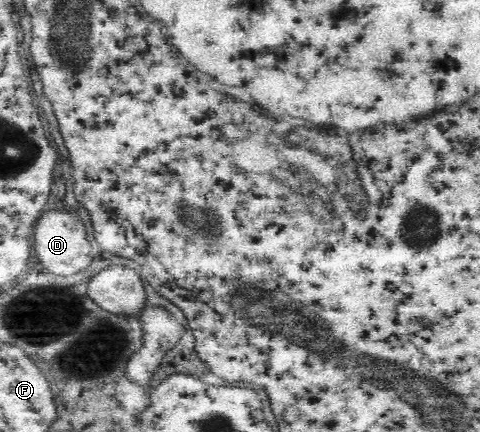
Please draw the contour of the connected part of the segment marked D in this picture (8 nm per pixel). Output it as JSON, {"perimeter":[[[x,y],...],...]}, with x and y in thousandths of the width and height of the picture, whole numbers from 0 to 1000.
{"perimeter":[[[94,491],[73,528],[73,560],[69,560],[73,588],[81,606],[110,634],[123,639],[148,639],[160,630],[175,627],[194,606],[196,590],[181,556],[177,523],[169,509],[144,491]]]}

